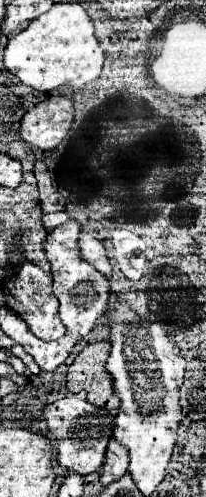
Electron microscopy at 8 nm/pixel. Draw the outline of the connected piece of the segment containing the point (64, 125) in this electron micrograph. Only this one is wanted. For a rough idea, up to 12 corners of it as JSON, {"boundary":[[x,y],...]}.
{"boundary":[[51,96],[21,120],[21,138],[53,150],[73,124],[73,102]]}

